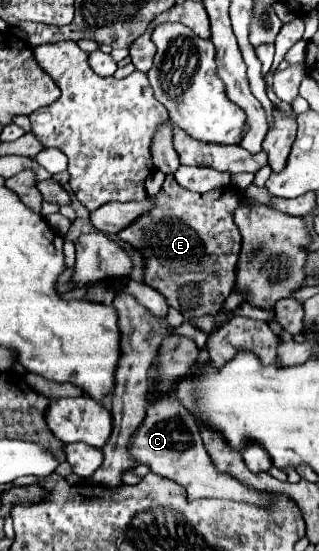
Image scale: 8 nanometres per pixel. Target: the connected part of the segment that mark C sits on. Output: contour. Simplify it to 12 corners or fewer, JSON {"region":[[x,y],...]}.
{"region":[[176,399],[148,405],[128,451],[188,499],[270,505],[218,473]]}

